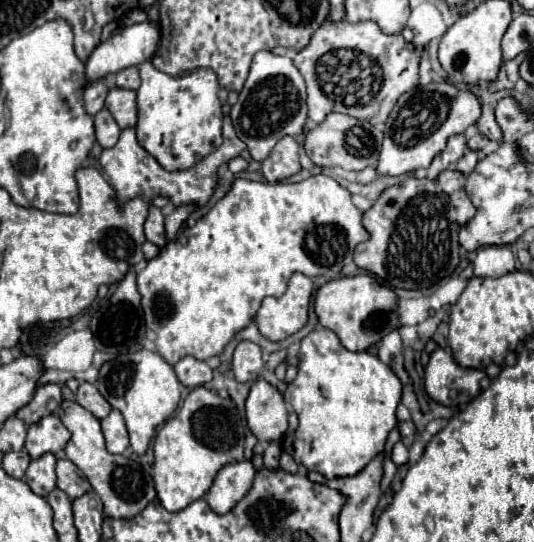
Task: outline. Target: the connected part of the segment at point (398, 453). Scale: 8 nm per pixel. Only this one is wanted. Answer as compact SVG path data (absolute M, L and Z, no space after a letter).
M398 441L398 443L394 445L394 449L392 449L392 461L394 461L396 465L402 465L402 463L408 461L408 447L406 447L402 441Z

